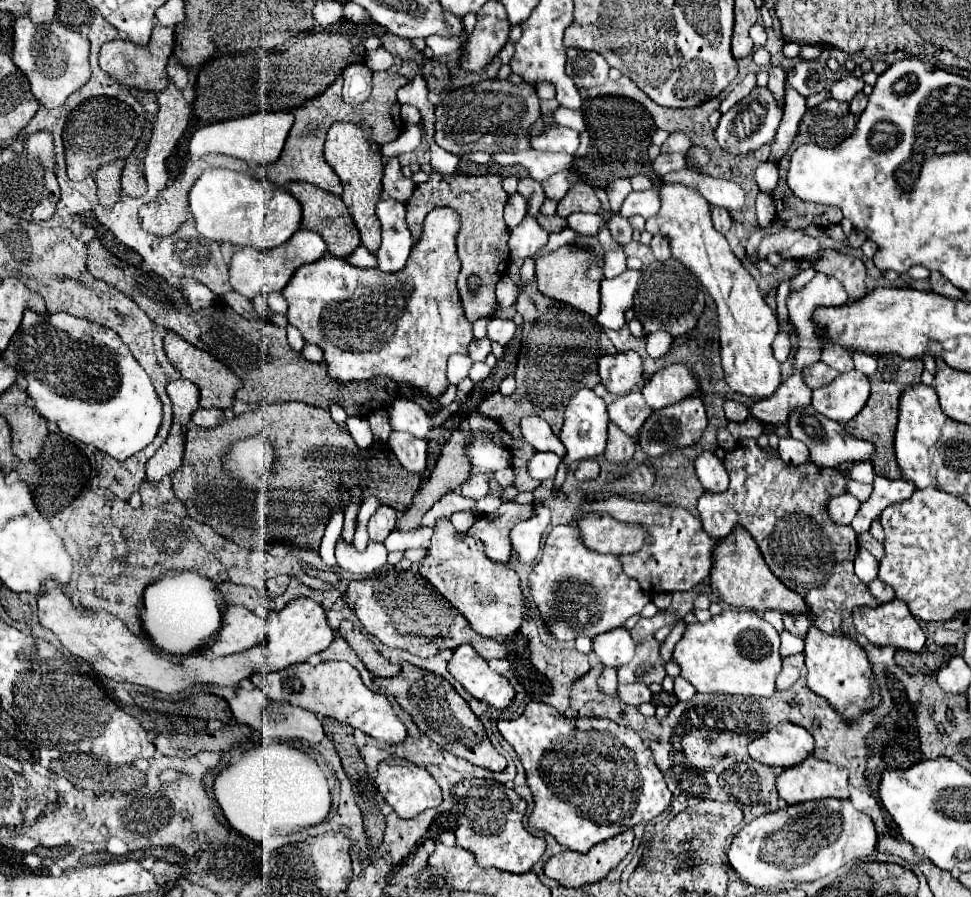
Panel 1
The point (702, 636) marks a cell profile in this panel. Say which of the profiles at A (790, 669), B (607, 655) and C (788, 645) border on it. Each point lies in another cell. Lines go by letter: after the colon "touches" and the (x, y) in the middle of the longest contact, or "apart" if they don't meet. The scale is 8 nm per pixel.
A: touches (777, 675)
B: apart
C: touches (779, 647)

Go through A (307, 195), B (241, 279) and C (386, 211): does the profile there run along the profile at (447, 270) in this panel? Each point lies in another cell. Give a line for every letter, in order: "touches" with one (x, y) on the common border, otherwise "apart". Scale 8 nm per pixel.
A: touches (336, 256)
B: touches (300, 266)
C: touches (402, 268)

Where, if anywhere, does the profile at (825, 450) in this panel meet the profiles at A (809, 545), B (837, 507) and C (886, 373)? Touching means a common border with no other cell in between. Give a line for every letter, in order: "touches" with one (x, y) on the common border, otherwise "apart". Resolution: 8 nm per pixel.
A: touches (824, 466)
B: apart
C: touches (861, 438)

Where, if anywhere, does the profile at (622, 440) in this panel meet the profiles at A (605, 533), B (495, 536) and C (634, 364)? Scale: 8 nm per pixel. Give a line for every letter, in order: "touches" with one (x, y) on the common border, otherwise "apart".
A: apart
B: apart
C: apart

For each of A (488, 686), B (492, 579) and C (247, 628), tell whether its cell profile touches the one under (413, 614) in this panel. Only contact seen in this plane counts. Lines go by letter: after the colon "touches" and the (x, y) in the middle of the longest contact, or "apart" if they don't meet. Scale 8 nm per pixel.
A: touches (473, 648)
B: touches (455, 608)
C: apart

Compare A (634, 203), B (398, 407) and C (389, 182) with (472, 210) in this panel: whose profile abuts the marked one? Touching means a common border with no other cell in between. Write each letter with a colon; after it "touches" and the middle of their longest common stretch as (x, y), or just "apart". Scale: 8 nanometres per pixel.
A: apart
B: apart
C: touches (411, 195)

